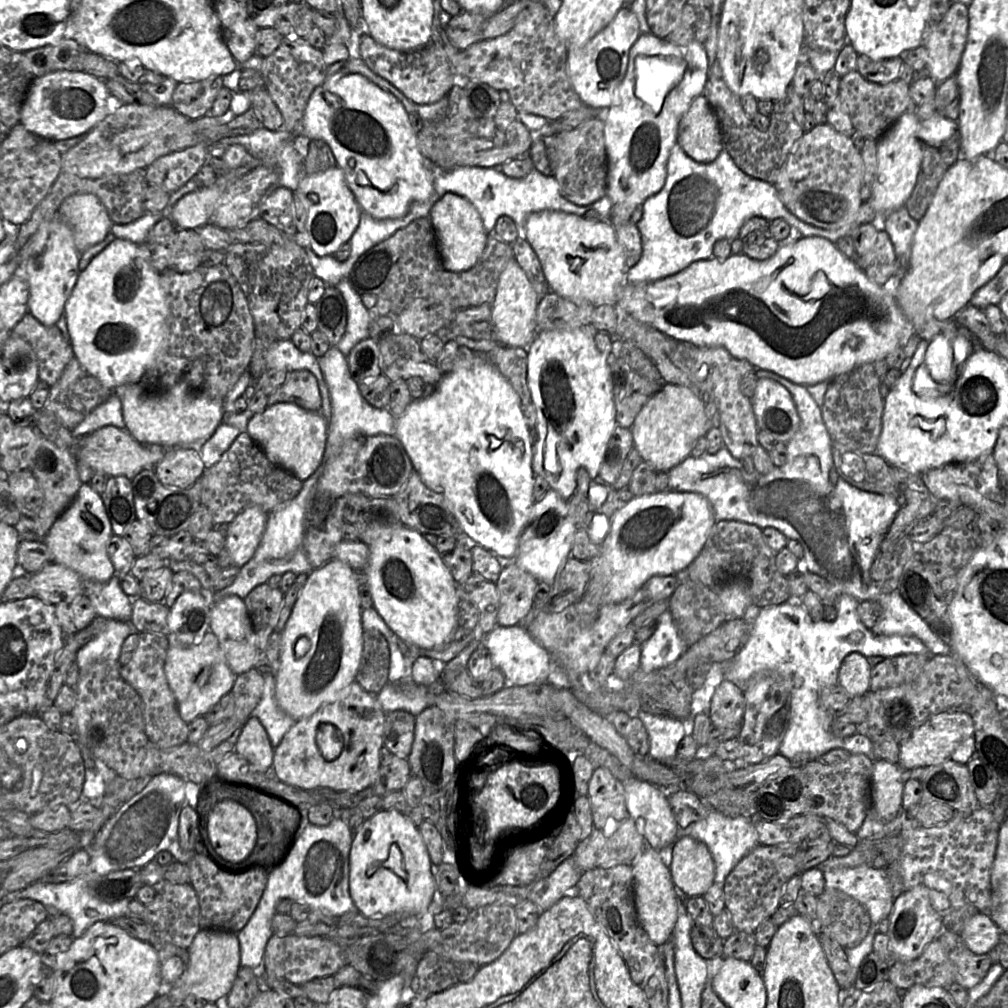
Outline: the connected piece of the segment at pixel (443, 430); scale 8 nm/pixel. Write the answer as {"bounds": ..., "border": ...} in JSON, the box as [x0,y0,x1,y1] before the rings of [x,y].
{"bounds":[394,348,535,561],"border":[[[461,348],[458,361],[452,371],[444,375],[436,385],[433,394],[425,399],[413,400],[406,411],[401,416],[395,418],[394,436],[402,443],[411,460],[414,471],[420,476],[422,482],[429,489],[444,497],[462,531],[478,545],[489,550],[499,559],[512,561],[516,556],[520,536],[529,521],[529,514],[535,503],[533,500],[535,474],[532,469],[534,444],[531,429],[525,421],[519,395],[508,380],[482,355],[474,354],[468,348]]]}

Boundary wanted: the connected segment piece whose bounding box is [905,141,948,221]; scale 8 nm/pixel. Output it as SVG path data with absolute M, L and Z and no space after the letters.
M921 141L923 159L915 187L905 207L909 215L920 221L926 214L936 190L948 170L940 155L940 148Z

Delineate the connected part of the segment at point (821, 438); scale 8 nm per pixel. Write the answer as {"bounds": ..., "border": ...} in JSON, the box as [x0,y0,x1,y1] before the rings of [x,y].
{"bounds":[670,369,951,655],"border":[[[756,369],[759,378],[770,378],[781,383],[792,395],[800,418],[800,425],[795,435],[787,443],[787,460],[783,466],[775,467],[768,474],[748,473],[741,460],[732,456],[723,446],[715,454],[705,453],[701,457],[688,456],[683,462],[670,469],[670,491],[695,492],[704,496],[710,503],[716,521],[736,520],[754,524],[760,529],[774,527],[788,539],[798,541],[803,547],[802,567],[813,574],[826,579],[836,594],[849,594],[859,601],[878,602],[883,609],[883,616],[871,630],[875,635],[902,635],[916,637],[926,646],[930,655],[951,654],[951,648],[938,638],[922,618],[905,602],[898,589],[883,593],[873,583],[870,570],[877,556],[879,545],[898,511],[902,506],[900,498],[867,492],[839,478],[835,485],[829,482],[829,471],[834,467],[832,438],[825,426],[821,407],[809,394],[806,386],[796,384],[773,372]]]}

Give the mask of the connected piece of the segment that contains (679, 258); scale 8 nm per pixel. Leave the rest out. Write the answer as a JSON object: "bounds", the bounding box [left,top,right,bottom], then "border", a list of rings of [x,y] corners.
{"bounds":[628,144,884,284],"border":[[[675,144],[667,161],[667,175],[663,188],[648,197],[643,203],[643,215],[636,224],[642,238],[642,256],[637,264],[628,269],[628,283],[642,284],[675,275],[686,269],[693,262],[710,259],[713,246],[720,239],[733,240],[739,238],[741,226],[751,216],[760,216],[769,222],[781,218],[791,227],[796,228],[803,237],[821,237],[836,243],[844,236],[852,236],[856,228],[864,223],[878,222],[884,216],[878,215],[869,201],[864,201],[855,218],[846,225],[826,230],[812,226],[793,215],[782,202],[773,184],[753,178],[745,174],[734,162],[725,147],[711,163],[700,163],[688,156],[681,145]]]}

